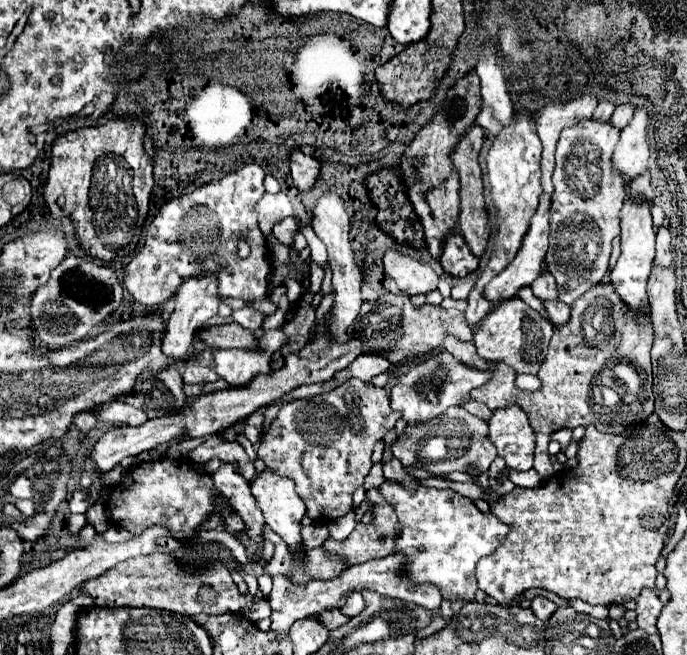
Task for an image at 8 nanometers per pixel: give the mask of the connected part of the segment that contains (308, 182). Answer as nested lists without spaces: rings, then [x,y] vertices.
[[[299,150],[291,154],[291,178],[297,190],[303,190],[303,192],[311,190],[319,178],[319,170],[321,170],[321,164],[313,156],[307,156]]]

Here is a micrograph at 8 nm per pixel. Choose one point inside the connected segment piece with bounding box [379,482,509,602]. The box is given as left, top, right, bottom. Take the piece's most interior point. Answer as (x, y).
(444, 536)

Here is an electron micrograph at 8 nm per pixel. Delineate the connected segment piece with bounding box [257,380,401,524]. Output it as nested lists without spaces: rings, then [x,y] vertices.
[[[347,380],[327,394],[283,404],[267,434],[263,434],[257,454],[267,468],[295,482],[309,518],[327,524],[353,508],[353,492],[373,466],[371,454],[377,440],[385,438],[399,418],[401,414],[389,406],[387,388]]]

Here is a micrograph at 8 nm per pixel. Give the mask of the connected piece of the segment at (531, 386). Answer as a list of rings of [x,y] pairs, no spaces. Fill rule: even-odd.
[[[519,374],[519,376],[515,378],[515,386],[517,386],[519,390],[535,392],[535,390],[539,390],[541,382],[539,382],[539,378],[537,378],[537,376],[531,376],[531,374]]]

